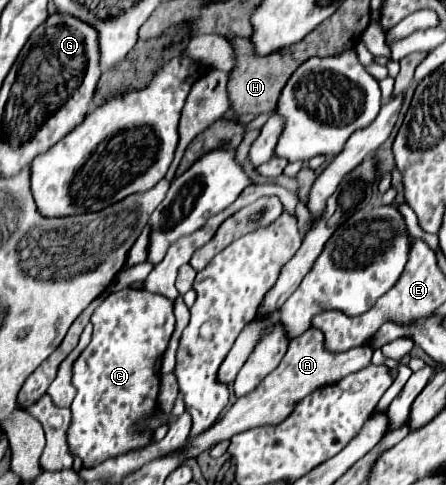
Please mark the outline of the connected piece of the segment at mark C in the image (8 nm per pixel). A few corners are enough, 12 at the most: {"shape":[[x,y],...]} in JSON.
{"shape":[[126,287],[72,367],[70,453],[96,467],[152,443],[164,295]]}

